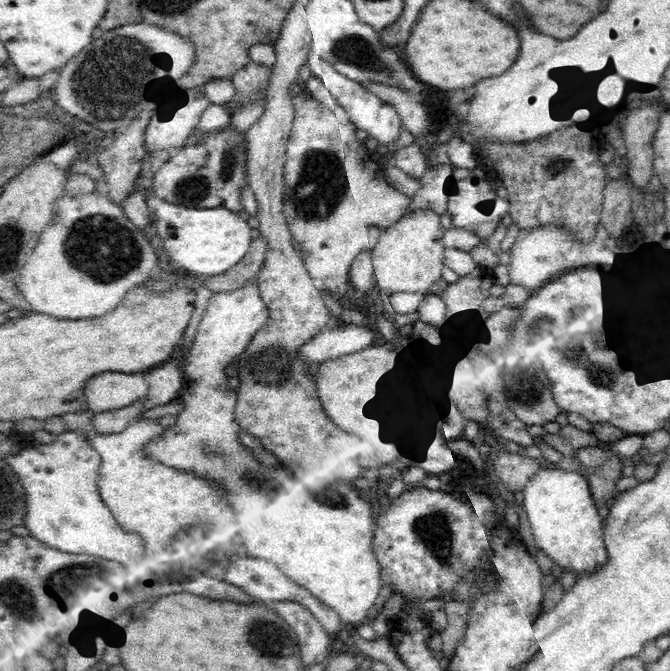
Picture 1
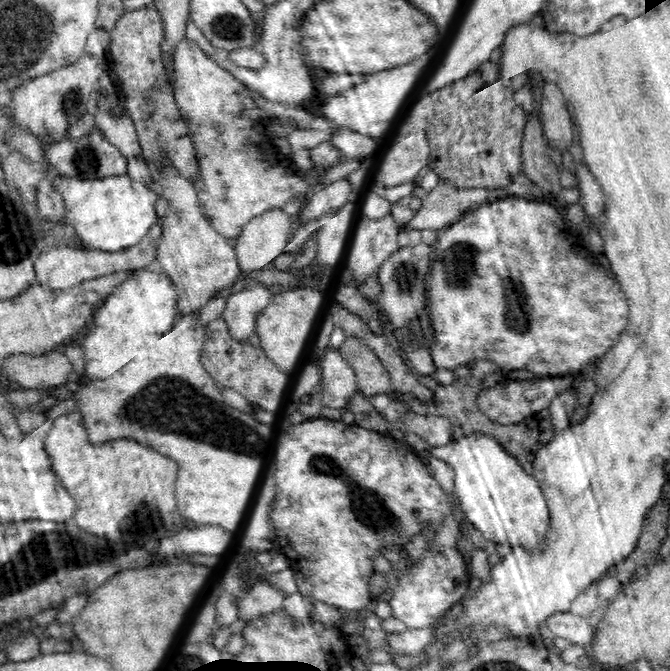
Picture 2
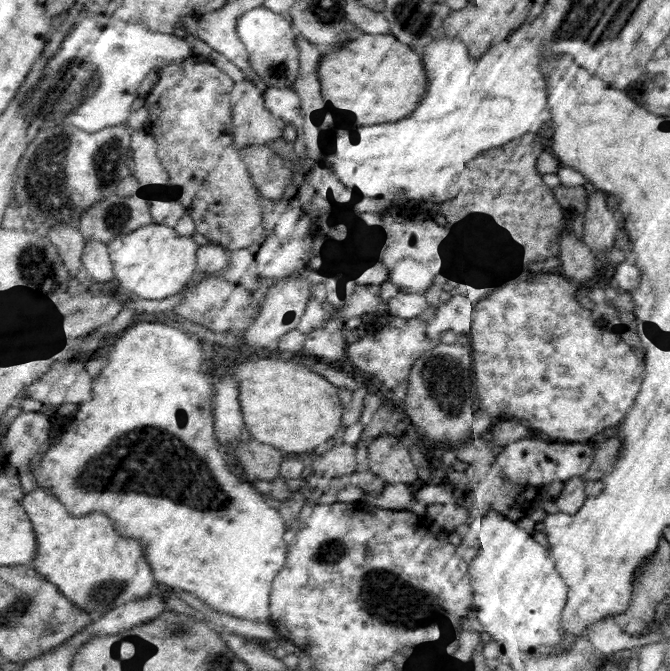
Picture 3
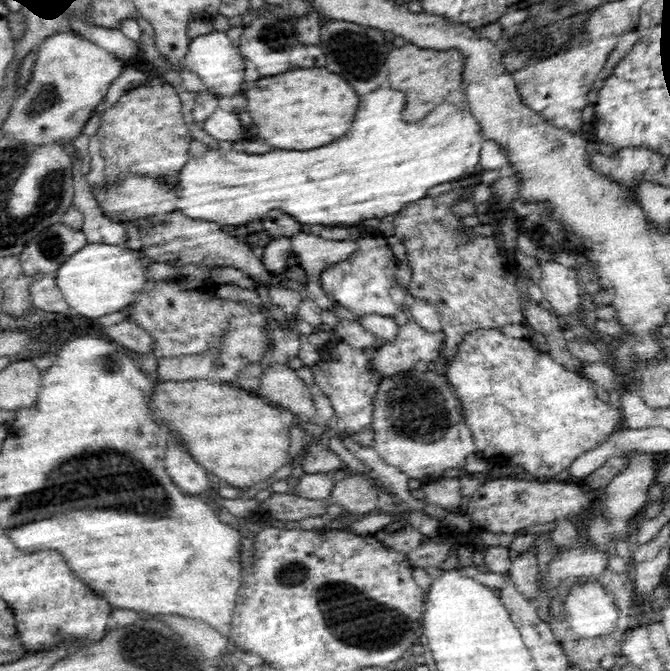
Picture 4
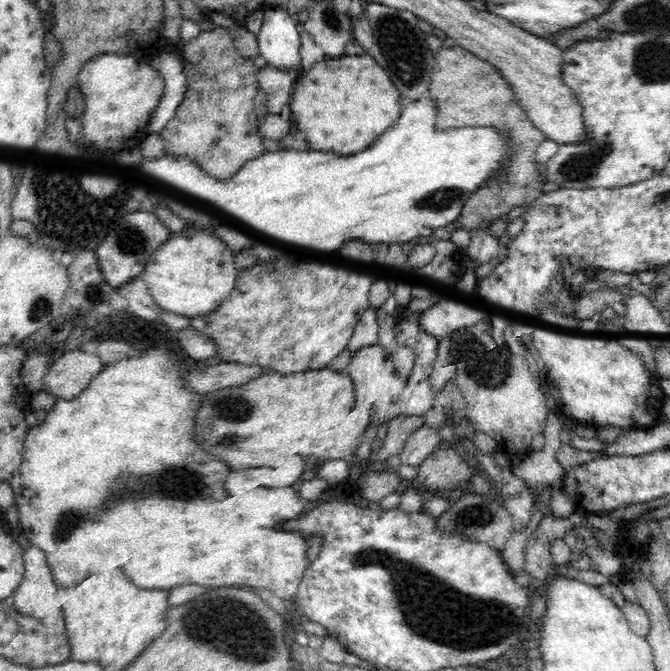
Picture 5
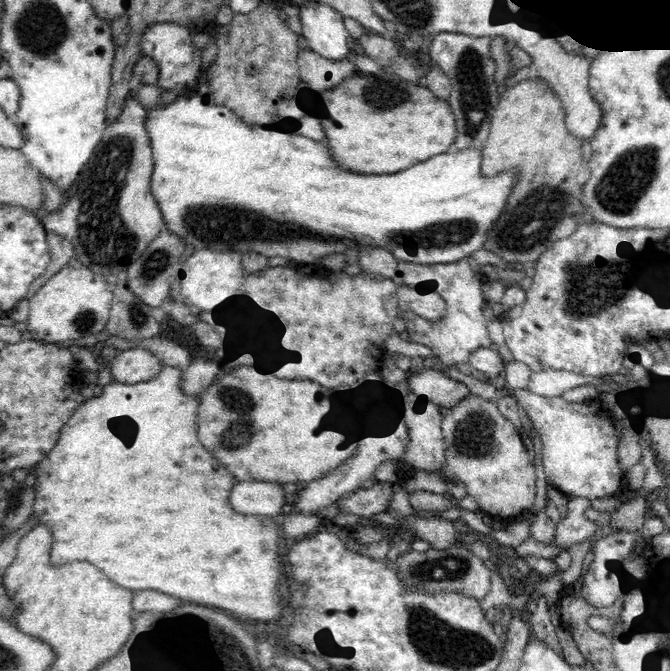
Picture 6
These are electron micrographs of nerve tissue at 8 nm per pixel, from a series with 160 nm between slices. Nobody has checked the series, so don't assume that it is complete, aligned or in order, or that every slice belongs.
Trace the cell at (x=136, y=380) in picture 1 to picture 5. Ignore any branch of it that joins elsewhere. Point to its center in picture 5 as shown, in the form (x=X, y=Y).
(x=71, y=373)

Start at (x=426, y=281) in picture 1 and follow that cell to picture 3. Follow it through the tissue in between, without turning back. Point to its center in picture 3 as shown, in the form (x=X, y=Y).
(x=327, y=345)

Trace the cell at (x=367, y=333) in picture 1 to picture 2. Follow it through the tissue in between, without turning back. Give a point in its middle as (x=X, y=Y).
(x=240, y=312)

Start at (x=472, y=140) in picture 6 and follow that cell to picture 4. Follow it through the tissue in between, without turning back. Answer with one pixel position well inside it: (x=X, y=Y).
(x=348, y=49)

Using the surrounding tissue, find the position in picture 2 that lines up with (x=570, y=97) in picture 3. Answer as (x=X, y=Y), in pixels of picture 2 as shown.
(x=505, y=31)

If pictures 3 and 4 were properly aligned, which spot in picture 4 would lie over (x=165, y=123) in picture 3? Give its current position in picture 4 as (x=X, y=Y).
(x=119, y=144)

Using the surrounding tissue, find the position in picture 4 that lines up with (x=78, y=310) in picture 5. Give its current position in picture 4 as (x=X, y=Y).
(x=10, y=321)

